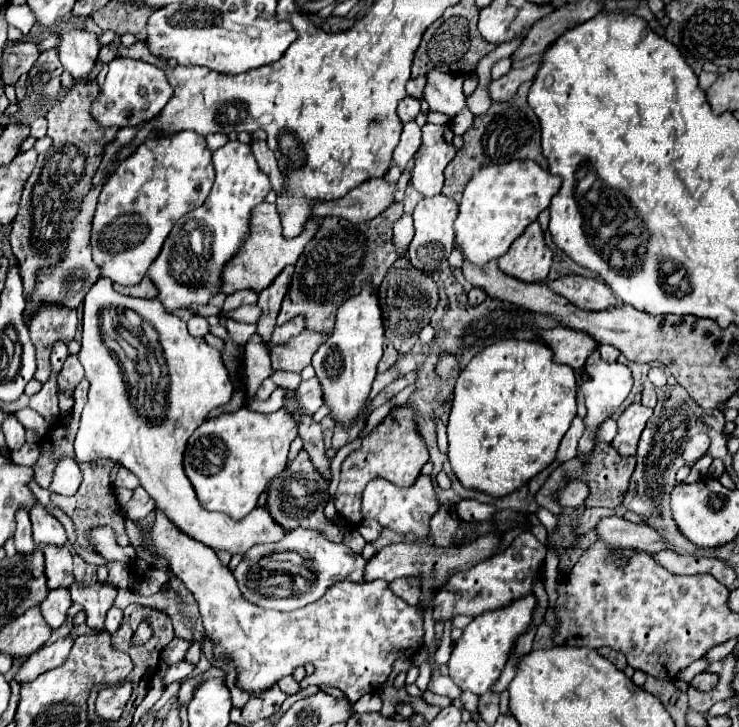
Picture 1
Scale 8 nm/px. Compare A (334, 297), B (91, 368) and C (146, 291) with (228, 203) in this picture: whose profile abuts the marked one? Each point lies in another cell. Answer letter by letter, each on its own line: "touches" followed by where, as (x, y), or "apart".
A: apart
B: touches (164, 306)
C: touches (155, 285)

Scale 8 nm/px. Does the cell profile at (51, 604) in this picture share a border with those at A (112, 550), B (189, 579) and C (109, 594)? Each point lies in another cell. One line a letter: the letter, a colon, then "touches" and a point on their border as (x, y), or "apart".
A: apart
B: apart
C: touches (70, 596)

